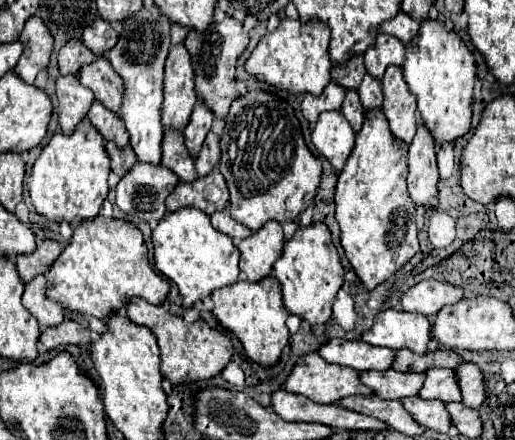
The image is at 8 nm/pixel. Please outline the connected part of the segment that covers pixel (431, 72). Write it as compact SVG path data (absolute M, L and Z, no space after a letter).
M422 20L418 36L406 46L402 70L410 92L418 100L420 120L436 144L454 144L470 130L476 64L456 32L448 32L440 20Z

